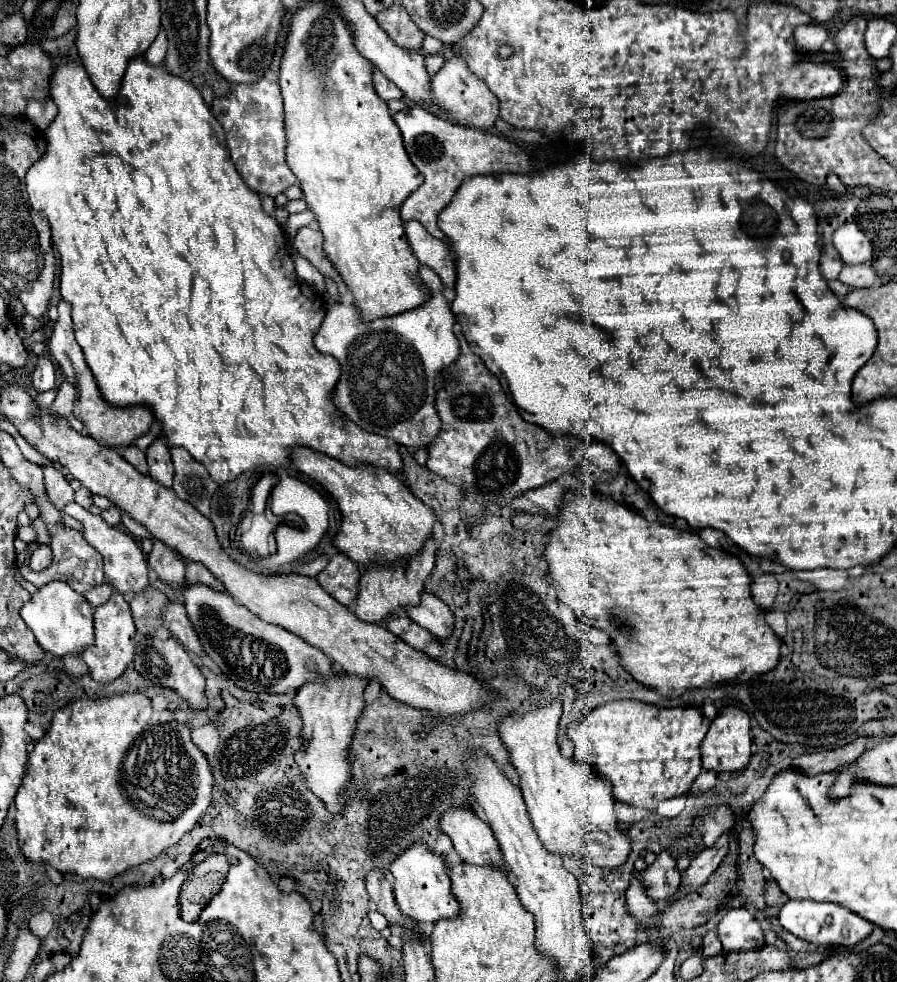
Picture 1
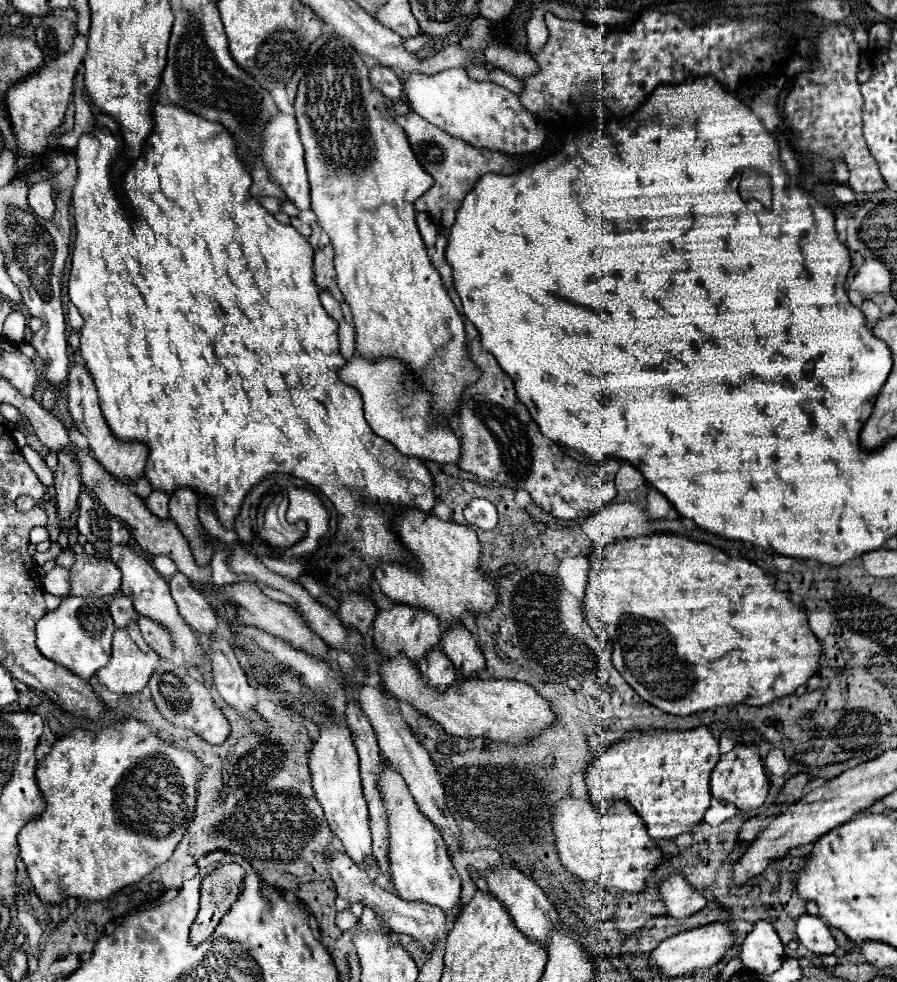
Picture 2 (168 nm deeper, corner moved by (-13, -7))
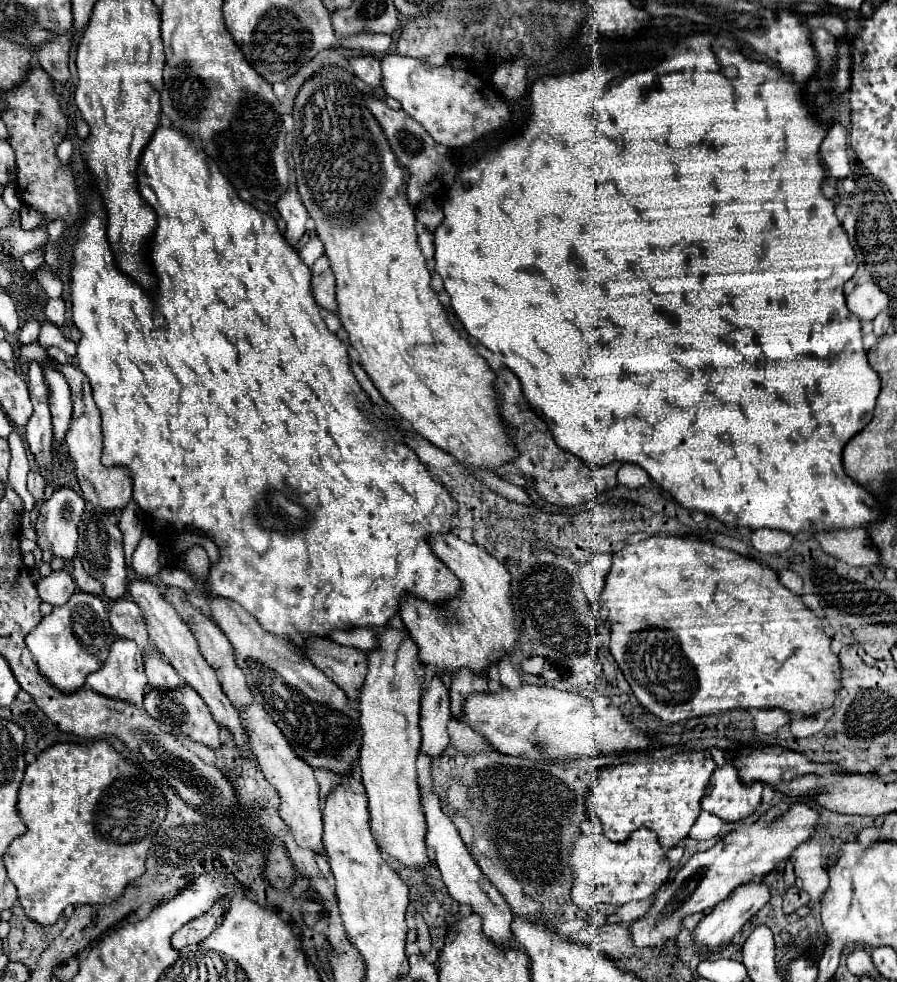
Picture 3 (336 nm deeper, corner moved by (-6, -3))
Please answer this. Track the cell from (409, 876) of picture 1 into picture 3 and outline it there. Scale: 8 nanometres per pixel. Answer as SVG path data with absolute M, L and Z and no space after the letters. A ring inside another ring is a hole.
M389 629L379 633L379 649L367 653L369 673L361 689L361 773L369 797L371 829L379 847L405 867L417 869L429 863L425 847L425 815L421 815L415 761L421 747L419 701L423 665L417 659L417 645L407 631Z

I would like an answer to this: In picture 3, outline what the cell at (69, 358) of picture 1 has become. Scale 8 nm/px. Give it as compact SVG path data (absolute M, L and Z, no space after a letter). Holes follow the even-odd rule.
M57 365L57 369L65 375L69 387L71 387L71 401L73 401L73 419L69 425L69 433L65 439L67 453L75 463L75 475L83 493L83 499L93 503L95 507L109 511L109 513L121 513L125 505L131 501L133 481L123 467L103 467L101 463L101 451L103 451L103 439L101 439L101 419L97 405L91 397L91 385L89 379L73 365Z

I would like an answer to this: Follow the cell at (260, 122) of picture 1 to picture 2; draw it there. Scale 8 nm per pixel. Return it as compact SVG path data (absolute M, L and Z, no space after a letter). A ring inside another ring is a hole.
M278 111L262 131L260 139L260 153L264 159L264 167L268 167L270 179L282 187L286 197L294 201L298 209L310 209L310 187L308 187L308 175L304 165L304 147L298 137L298 123L294 115L286 115L284 111Z

